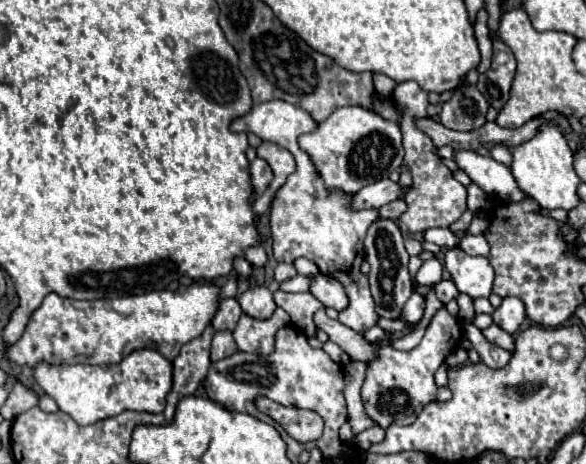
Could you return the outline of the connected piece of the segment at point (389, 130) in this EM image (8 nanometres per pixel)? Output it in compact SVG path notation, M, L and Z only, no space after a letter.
M363 106L337 108L315 132L299 136L299 146L309 152L325 184L345 192L357 192L363 186L387 178L393 170L399 170L405 154L399 124L385 120Z

